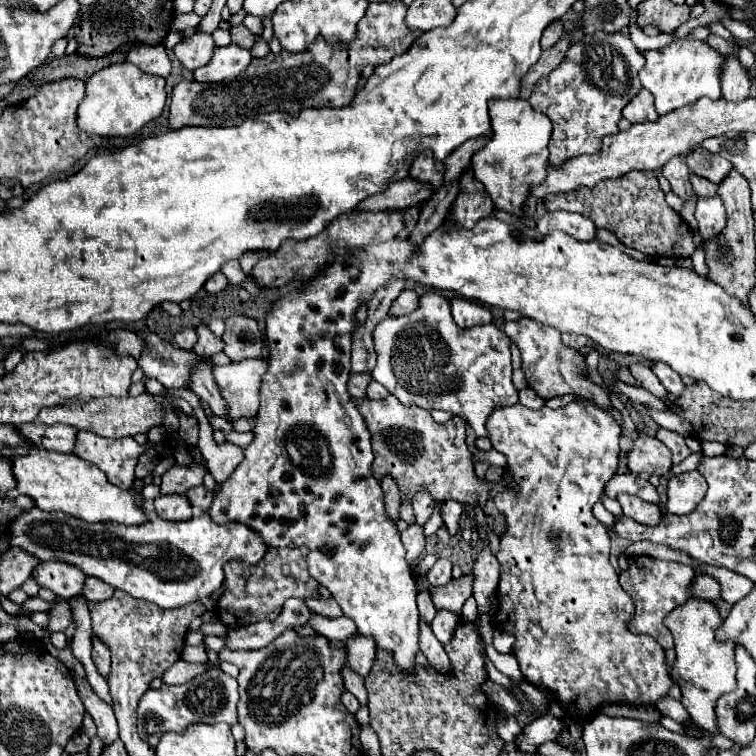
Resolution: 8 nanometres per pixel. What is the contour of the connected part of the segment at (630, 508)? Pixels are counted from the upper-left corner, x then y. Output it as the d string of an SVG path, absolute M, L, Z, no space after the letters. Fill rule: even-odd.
M623 493L617 501L623 507L623 515L631 517L633 521L643 523L643 525L659 525L661 523L663 513L655 503L647 503L635 495L623 495Z

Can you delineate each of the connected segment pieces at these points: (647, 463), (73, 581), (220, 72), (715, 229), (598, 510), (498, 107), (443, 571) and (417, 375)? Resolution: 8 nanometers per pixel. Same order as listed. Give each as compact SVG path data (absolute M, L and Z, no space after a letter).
M639 435L627 457L627 467L635 475L663 475L671 471L671 451L659 439Z
M59 561L39 563L31 575L39 587L51 589L59 599L65 599L65 601L79 595L87 579L77 567L59 563Z
M235 43L227 47L215 47L215 55L211 57L211 61L203 65L203 69L195 69L193 79L201 83L217 83L217 81L233 79L239 73L243 73L249 63L251 63L249 49L243 49Z
M717 195L715 197L699 197L695 219L699 221L699 231L701 231L703 239L711 239L717 233L721 233L721 229L727 223L721 197L717 197Z
M597 501L597 503L593 505L593 515L595 515L595 517L597 517L605 527L609 527L609 529L613 527L615 517L613 517L605 507L603 507L603 503L601 503L601 501Z
M523 99L491 101L489 115L491 115L493 135L489 143L473 157L475 177L485 185L497 209L519 217L523 225L533 229L535 219L525 215L525 201L531 193L531 187L543 183L547 175L549 167L547 145L551 137L551 121L543 113L531 109L529 101Z
M439 559L439 561L431 567L431 571L427 573L427 581L429 581L433 587L447 585L451 579L453 579L453 575L451 575L451 561L449 561L449 559Z
M425 293L419 309L395 317L385 317L373 331L377 364L373 379L387 387L403 405L417 405L433 411L443 409L473 421L477 437L487 437L487 417L503 405L515 405L519 393L511 383L509 337L493 323L461 329L451 317L447 299L441 293Z

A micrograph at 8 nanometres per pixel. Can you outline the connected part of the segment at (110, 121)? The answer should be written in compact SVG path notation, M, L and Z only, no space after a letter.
M117 63L87 79L87 97L79 105L77 125L95 135L105 137L125 137L139 131L145 123L157 119L165 107L165 79L155 75L145 75L131 63Z

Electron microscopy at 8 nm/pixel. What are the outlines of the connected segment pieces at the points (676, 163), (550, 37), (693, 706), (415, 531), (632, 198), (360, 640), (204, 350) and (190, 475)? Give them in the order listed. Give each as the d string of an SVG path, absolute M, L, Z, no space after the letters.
M673 157L667 165L663 165L661 175L671 183L673 193L677 193L681 199L693 195L693 187L689 181L689 167L683 157Z
M553 21L545 31L543 31L543 37L541 37L541 47L543 49L551 49L555 47L555 43L563 37L563 23L561 21Z
M691 597L675 611L665 617L665 627L673 633L677 661L673 665L673 679L681 687L681 703L691 715L693 725L699 729L717 735L719 729L715 725L715 701L723 693L731 693L735 689L735 645L729 641L717 641L715 631L723 623L719 609L715 603Z
M409 525L403 533L401 533L401 541L407 549L407 561L415 563L425 549L425 535L423 535L423 527L421 525Z
M627 173L619 181L603 181L597 187L579 187L569 193L547 195L547 211L575 211L589 217L595 227L611 231L623 245L633 247L651 257L691 257L695 253L693 231L665 203L665 193L659 187L655 173Z
M355 635L347 641L347 665L355 673L365 677L373 667L373 659L375 659L375 641L371 641L371 637Z
M199 325L197 327L197 343L193 347L193 351L199 355L199 357L211 357L219 351L223 351L223 341L219 337L215 337L207 325Z
M175 465L171 467L163 477L161 477L161 493L163 495L171 495L171 493L185 493L187 489L195 487L195 485L203 485L203 475L207 473L205 465L189 465L189 467L181 467Z

